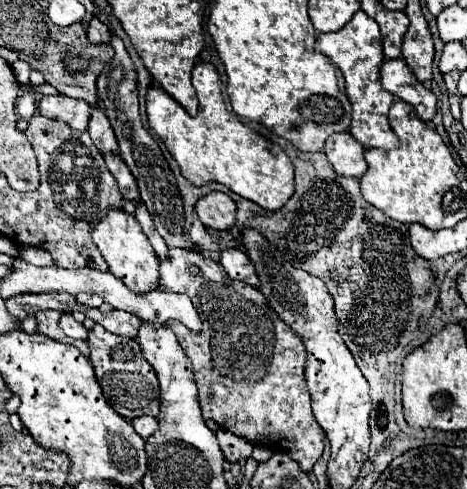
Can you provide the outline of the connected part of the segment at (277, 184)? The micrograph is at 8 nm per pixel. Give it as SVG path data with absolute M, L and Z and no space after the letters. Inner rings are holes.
M199 62L194 66L191 82L199 101L197 116L189 116L177 100L169 98L159 86L147 90L147 116L153 132L163 140L171 156L177 160L181 172L195 186L207 184L209 180L221 182L235 194L267 208L279 210L293 194L291 172L293 164L287 154L275 144L275 156L269 150L269 142L253 132L249 126L239 122L235 114L225 108L221 96L221 80L213 64Z

